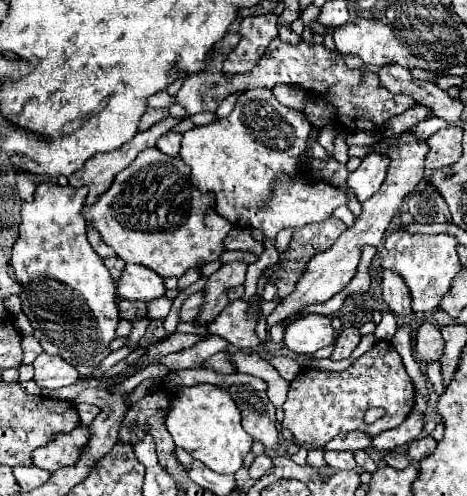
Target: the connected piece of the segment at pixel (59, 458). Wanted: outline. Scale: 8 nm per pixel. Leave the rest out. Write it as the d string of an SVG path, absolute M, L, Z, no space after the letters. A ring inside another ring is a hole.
M78 425L70 435L58 435L54 443L40 447L32 453L32 463L48 473L54 473L62 467L76 465L80 447L88 443L88 431L84 425Z

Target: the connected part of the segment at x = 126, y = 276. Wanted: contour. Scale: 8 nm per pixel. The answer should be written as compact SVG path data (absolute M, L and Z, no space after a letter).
M126 265L122 269L122 275L118 279L116 293L120 299L130 301L154 301L164 295L164 283L160 275L154 275L154 271L142 267L142 265Z

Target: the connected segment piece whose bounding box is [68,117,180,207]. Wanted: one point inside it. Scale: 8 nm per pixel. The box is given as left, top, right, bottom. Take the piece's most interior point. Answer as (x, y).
(99, 173)

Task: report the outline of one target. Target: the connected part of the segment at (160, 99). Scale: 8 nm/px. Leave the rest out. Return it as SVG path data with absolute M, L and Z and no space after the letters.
M160 91L158 95L152 95L148 99L148 107L170 107L174 103L176 103L176 99L172 95L168 95L166 91Z

